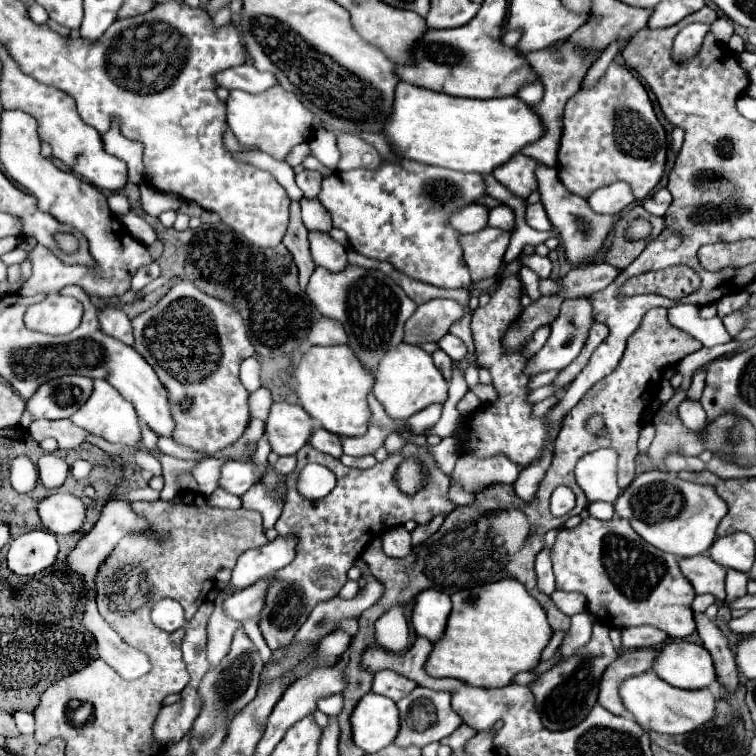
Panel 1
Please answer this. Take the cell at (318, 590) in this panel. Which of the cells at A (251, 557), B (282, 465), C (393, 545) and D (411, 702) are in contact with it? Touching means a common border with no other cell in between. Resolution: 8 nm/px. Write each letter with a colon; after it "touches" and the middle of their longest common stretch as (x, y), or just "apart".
A: touches (294, 554)
B: touches (295, 465)
C: touches (390, 528)
D: apart

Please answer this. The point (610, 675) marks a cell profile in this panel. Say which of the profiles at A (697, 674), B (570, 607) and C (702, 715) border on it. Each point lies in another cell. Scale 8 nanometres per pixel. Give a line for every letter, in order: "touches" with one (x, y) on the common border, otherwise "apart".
A: touches (654, 659)
B: apart
C: touches (621, 683)

